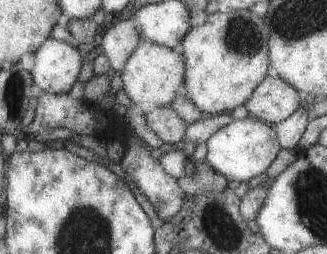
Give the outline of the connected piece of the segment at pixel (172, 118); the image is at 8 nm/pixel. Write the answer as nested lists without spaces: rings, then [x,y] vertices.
[[[169,106],[154,107],[144,116],[149,128],[161,142],[181,144],[187,125]]]

